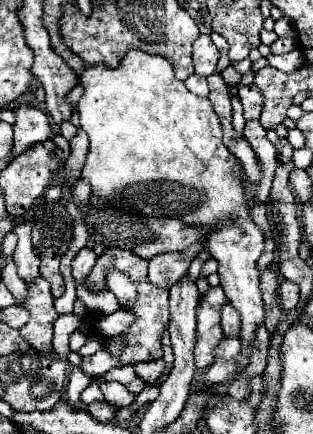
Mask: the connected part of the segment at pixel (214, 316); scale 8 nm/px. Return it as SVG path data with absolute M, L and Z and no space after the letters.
M222 286L210 288L206 298L202 298L198 304L196 356L194 356L198 370L204 370L212 364L214 350L218 348L220 340L224 338L222 326L220 326L220 316L222 316L224 304L228 304L228 300L226 300L226 292Z

